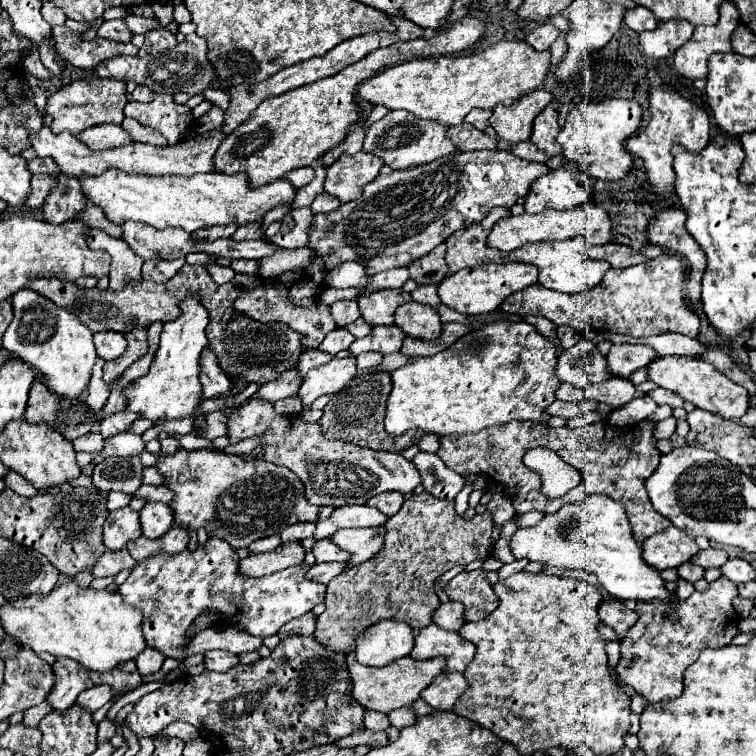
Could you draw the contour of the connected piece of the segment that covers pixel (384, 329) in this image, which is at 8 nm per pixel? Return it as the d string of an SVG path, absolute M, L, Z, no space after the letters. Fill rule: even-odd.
M377 325L367 337L355 339L349 351L353 357L365 351L377 351L377 353L387 355L387 353L399 351L403 345L403 339L405 339L405 333L401 333L397 325Z

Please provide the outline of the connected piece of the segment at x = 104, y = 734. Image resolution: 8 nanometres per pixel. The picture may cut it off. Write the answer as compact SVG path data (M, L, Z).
M105 717L105 719L99 723L99 735L97 735L97 737L99 737L99 743L109 741L109 739L115 735L115 731L117 731L117 729L115 729L115 723Z

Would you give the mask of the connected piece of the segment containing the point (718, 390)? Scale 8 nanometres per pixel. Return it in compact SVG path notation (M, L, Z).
M657 357L647 365L649 381L657 383L663 389L673 391L683 401L691 401L695 407L715 413L723 419L743 417L749 409L749 395L747 389L733 383L729 377L719 373L713 365L703 359L689 359L689 357Z

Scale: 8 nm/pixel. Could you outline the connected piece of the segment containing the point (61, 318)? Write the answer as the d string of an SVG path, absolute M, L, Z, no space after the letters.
M27 287L19 289L13 295L13 311L15 311L15 319L3 335L3 347L9 353L15 353L25 363L29 363L33 369L37 369L45 377L45 385L49 387L51 393L55 393L59 397L67 397L67 399L79 399L83 395L83 391L87 391L91 371L97 361L93 333L77 317L73 317L71 313L65 313L65 309L57 309L57 305L53 305L49 299L41 297L39 293L31 293L31 289L27 289Z

